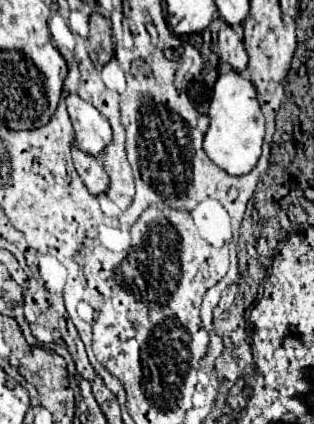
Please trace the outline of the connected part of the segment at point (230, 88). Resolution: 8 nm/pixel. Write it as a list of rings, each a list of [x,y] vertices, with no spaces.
[[[234,70],[222,74],[214,86],[208,118],[210,118],[210,128],[204,136],[206,156],[216,166],[224,168],[224,172],[228,172],[230,176],[248,174],[256,166],[264,142],[264,116],[260,112],[256,100],[256,88],[252,86],[252,82]]]

